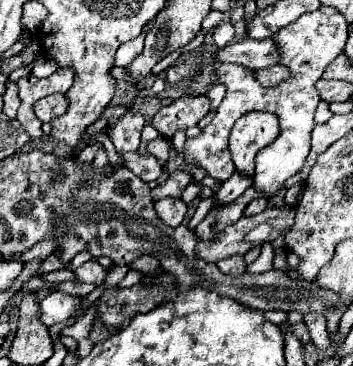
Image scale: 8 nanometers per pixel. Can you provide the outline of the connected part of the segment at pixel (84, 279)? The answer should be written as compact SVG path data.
M94 259L80 265L76 271L74 271L74 281L80 281L80 283L100 283L106 279L106 271L102 265L98 265Z

